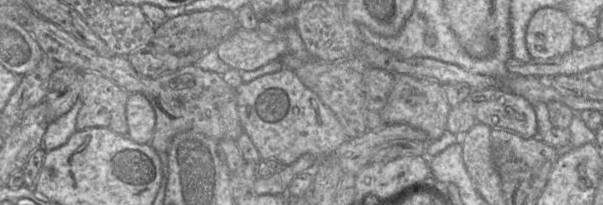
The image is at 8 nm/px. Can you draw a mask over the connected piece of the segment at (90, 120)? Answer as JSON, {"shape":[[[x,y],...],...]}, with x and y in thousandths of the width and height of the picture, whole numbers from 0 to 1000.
{"shape":[[[133,346],[133,361],[136,512],[128,556],[126,629],[172,620],[197,659],[212,659],[209,502],[214,459],[163,356]]]}

